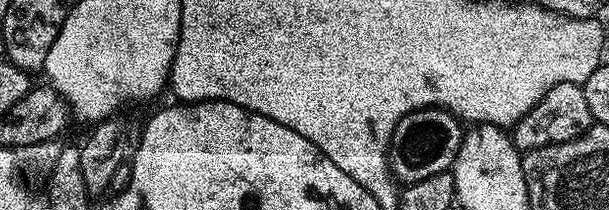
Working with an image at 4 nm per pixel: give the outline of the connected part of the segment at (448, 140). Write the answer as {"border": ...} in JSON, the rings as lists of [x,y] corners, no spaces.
{"border":[[[419,108],[406,114],[398,122],[388,147],[388,167],[392,175],[407,186],[449,171],[464,141],[464,133],[461,121],[444,108]]]}

